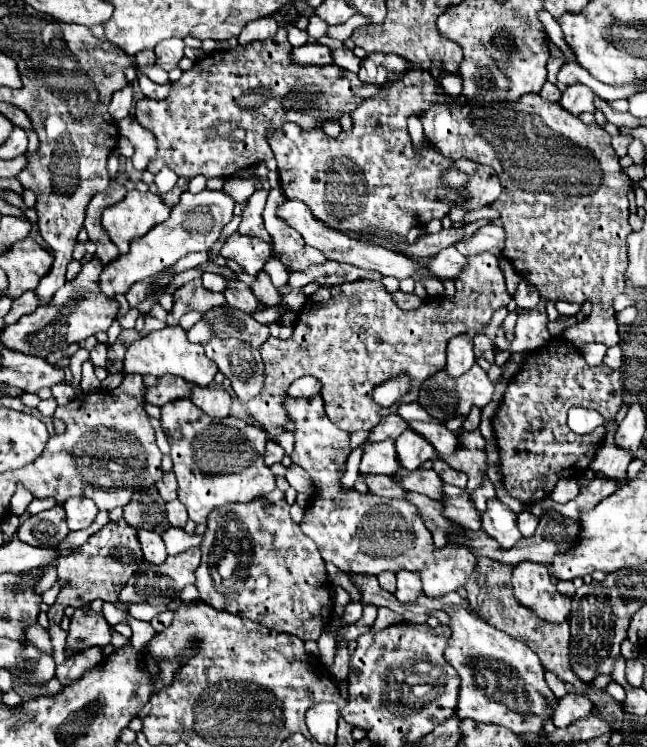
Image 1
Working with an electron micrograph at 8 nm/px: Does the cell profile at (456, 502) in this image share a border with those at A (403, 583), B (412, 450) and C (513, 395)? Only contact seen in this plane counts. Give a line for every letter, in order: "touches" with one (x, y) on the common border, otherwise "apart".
A: apart
B: apart
C: apart

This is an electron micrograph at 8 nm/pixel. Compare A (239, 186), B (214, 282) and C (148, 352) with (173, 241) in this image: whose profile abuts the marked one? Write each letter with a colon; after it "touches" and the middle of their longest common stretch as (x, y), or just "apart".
A: touches (229, 195)
B: apart
C: apart

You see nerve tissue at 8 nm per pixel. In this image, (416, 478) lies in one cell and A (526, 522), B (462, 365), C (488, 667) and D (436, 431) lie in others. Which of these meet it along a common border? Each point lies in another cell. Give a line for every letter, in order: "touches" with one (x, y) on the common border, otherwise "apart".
A: apart
B: apart
C: apart
D: apart

